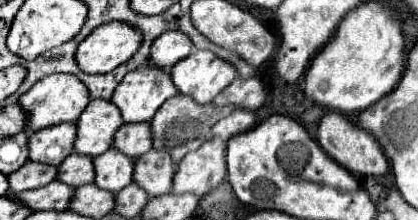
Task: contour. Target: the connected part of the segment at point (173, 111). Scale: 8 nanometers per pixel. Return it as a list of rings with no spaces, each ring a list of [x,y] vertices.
[[[182,94],[172,96],[170,100],[166,100],[164,106],[160,106],[160,110],[156,112],[156,116],[150,122],[150,128],[152,128],[152,146],[154,146],[154,150],[166,148],[170,152],[170,156],[172,156],[172,162],[178,164],[184,154],[188,154],[192,150],[198,150],[206,142],[212,126],[220,118],[228,116],[232,110],[234,110],[234,106],[224,106],[224,108],[210,106],[210,104],[200,106],[192,98],[186,98]]]

